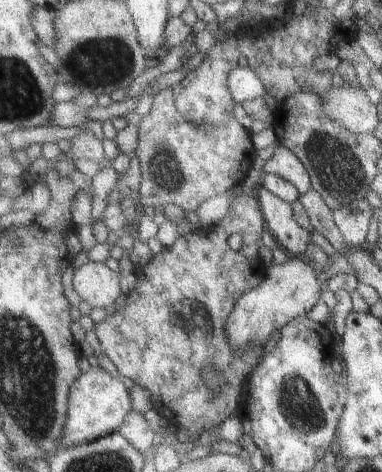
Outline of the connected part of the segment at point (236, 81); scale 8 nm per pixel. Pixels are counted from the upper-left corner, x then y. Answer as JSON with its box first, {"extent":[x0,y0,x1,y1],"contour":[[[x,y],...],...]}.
{"extent":[228,63,267,103],"contour":[[[247,63],[238,64],[228,76],[228,87],[235,100],[243,103],[249,99],[267,96],[264,80]]]}

